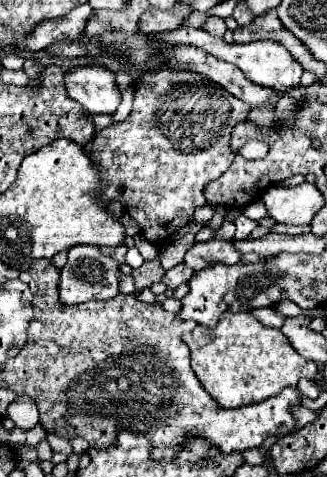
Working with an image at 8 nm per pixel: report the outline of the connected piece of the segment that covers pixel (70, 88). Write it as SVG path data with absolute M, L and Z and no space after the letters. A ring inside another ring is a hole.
M87 65L71 69L65 73L65 89L69 99L81 103L93 115L115 113L121 103L115 73L107 67Z

